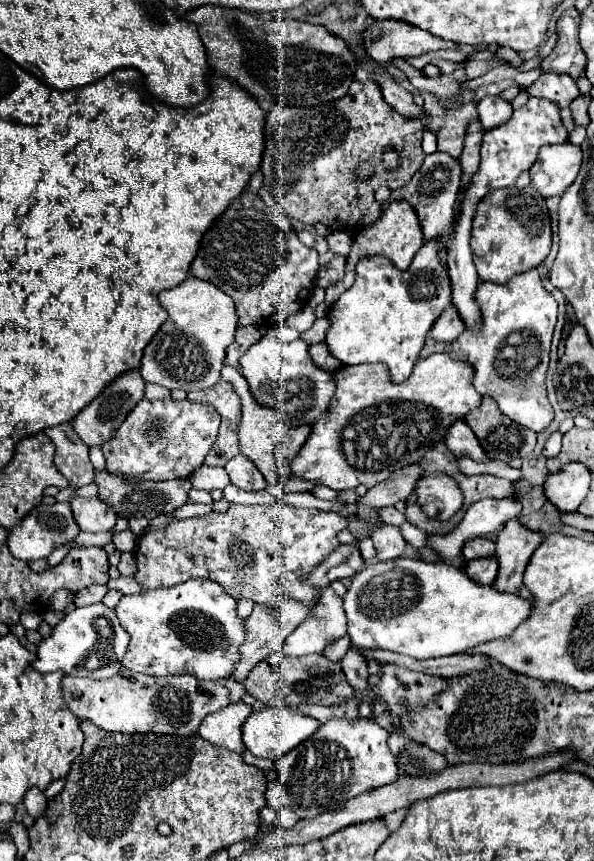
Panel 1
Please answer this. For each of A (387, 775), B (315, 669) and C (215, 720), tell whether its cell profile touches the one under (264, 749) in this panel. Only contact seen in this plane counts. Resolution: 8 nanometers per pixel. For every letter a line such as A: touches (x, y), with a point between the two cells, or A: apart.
A: touches (298, 743)
B: touches (280, 704)
C: touches (241, 730)

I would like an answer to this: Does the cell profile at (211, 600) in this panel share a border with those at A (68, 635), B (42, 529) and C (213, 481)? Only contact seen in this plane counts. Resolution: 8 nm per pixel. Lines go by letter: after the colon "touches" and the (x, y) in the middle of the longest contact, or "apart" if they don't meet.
A: touches (125, 631)
B: apart
C: apart

